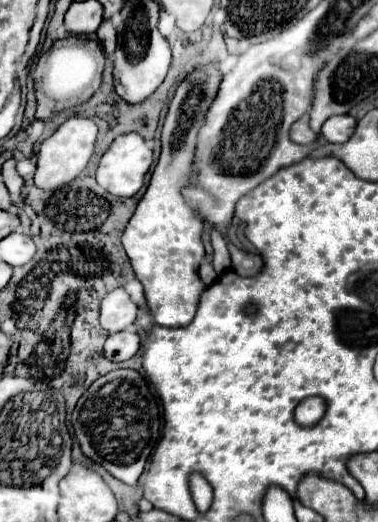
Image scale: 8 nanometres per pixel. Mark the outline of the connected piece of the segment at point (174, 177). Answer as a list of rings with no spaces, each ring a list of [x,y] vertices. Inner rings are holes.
[[[207,63],[199,65],[177,85],[161,131],[161,157],[153,169],[151,183],[123,233],[125,253],[131,259],[137,279],[145,287],[147,305],[155,317],[155,323],[161,327],[189,325],[189,321],[195,317],[199,297],[207,287],[199,277],[199,265],[205,257],[201,243],[203,219],[193,207],[187,205],[181,191],[189,183],[197,133],[203,127],[211,101],[215,99],[219,81],[221,71],[217,63]]]

